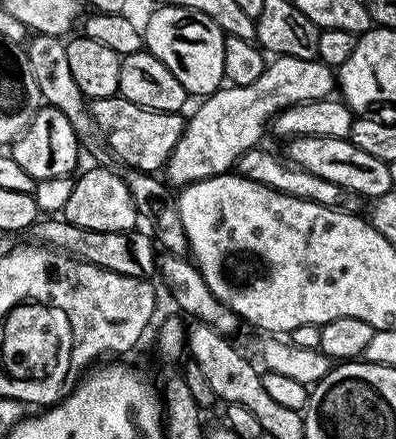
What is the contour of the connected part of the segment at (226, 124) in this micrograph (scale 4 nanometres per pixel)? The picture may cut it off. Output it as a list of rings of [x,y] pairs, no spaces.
[[[289,55],[273,58],[254,85],[221,86],[220,90],[201,102],[204,104],[192,116],[187,116],[182,137],[178,137],[178,145],[174,145],[174,153],[170,153],[166,164],[167,182],[173,188],[183,189],[190,183],[229,174],[240,155],[261,142],[264,127],[266,131],[280,112],[299,103],[329,98],[333,91],[333,68],[317,58],[303,59]]]

